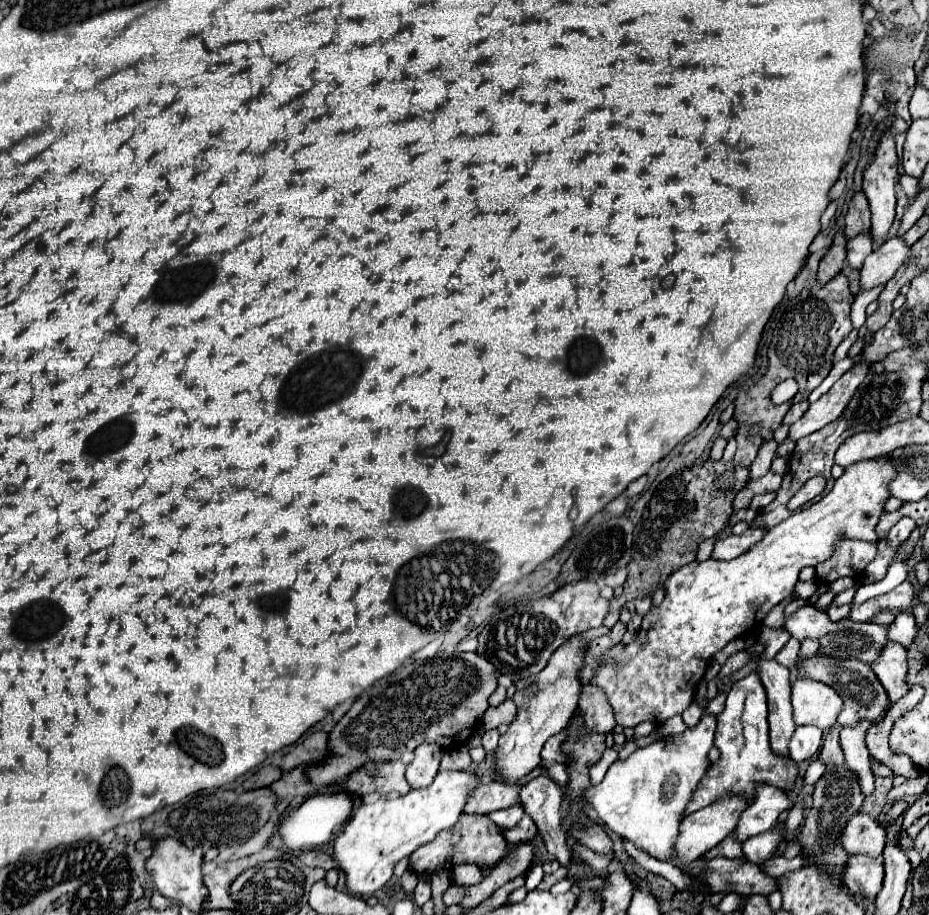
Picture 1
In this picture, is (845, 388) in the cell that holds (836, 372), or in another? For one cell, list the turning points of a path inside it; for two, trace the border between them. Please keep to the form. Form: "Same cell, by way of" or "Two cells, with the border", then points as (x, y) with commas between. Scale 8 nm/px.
Two cells, with the border (811, 403), (815, 403), (823, 394), (826, 394), (833, 387), (833, 384), (854, 366), (856, 361)

